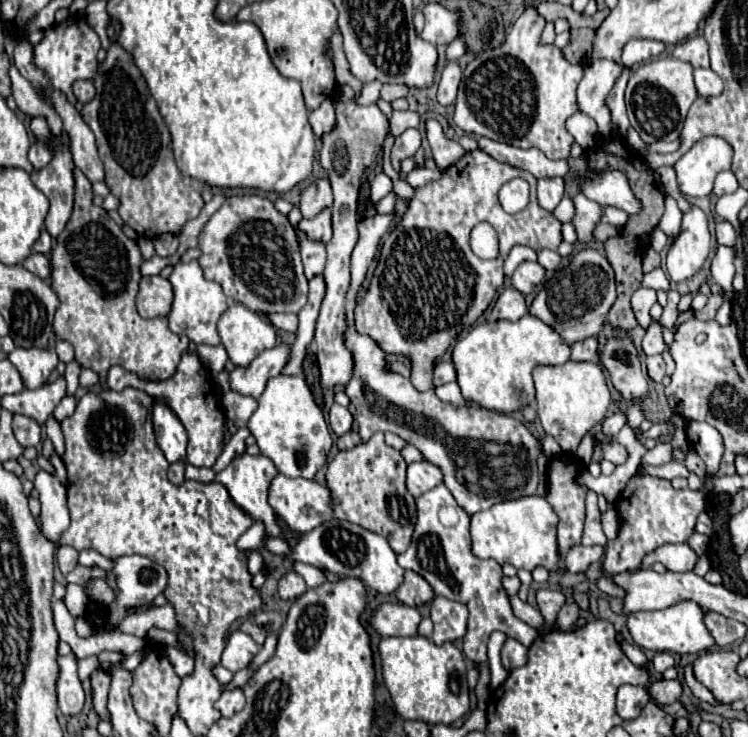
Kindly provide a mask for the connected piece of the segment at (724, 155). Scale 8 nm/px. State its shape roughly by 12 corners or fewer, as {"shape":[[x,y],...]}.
{"shape":[[702,138],[674,164],[680,192],[708,196],[732,146]]}

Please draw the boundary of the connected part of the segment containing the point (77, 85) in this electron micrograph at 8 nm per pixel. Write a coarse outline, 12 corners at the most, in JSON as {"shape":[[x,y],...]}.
{"shape":[[76,80],[72,92],[82,104],[94,98],[90,80]]}

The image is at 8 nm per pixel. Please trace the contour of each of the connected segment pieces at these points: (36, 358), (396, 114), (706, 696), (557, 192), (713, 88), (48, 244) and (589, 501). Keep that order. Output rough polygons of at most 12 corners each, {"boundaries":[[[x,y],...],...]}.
{"boundaries":[[[54,342],[44,350],[14,348],[8,358],[26,388],[40,388],[58,364]],[[392,110],[390,134],[396,138],[420,126],[418,112]],[[692,666],[684,668],[684,682],[702,702],[716,704],[714,696],[692,676]],[[538,178],[538,202],[552,212],[564,196],[564,178]],[[710,68],[694,70],[700,96],[718,96],[724,90],[722,78]],[[42,228],[32,252],[48,254],[52,250],[52,236]],[[586,496],[585,546],[606,544],[596,496]]]}

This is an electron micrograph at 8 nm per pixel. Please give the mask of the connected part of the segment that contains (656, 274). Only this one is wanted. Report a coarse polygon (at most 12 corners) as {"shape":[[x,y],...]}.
{"shape":[[662,270],[644,276],[644,288],[670,290]]}

